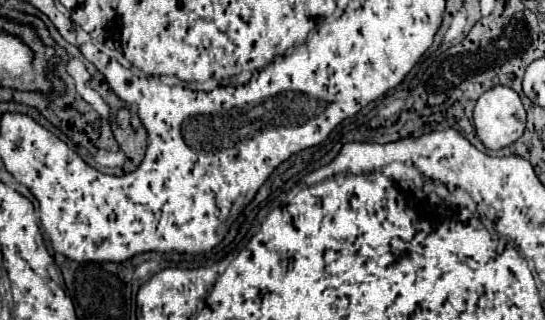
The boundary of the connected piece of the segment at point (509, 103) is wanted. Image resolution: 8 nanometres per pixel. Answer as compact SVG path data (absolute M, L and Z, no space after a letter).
M494 86L484 92L474 108L476 136L490 150L500 150L516 142L526 124L520 96L508 86Z

